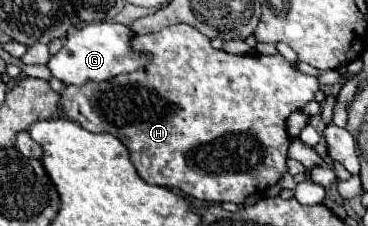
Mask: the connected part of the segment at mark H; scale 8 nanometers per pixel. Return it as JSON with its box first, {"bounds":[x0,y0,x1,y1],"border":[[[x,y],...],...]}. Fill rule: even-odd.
{"bounds":[61,24,319,204],"border":[[[173,24],[173,26],[167,26],[155,34],[147,34],[147,36],[135,36],[133,42],[131,42],[131,48],[135,52],[141,52],[141,54],[149,54],[151,60],[145,68],[137,70],[137,72],[131,72],[131,74],[119,74],[115,76],[113,80],[107,80],[107,82],[101,82],[101,84],[87,84],[85,88],[77,88],[77,86],[67,86],[63,92],[61,92],[61,108],[63,112],[73,120],[73,122],[79,122],[85,130],[91,130],[91,132],[115,132],[121,142],[125,144],[125,148],[129,150],[129,158],[137,170],[137,174],[147,182],[147,184],[155,184],[155,186],[167,186],[167,188],[179,188],[183,190],[185,194],[197,198],[197,200],[203,200],[203,202],[235,202],[235,204],[243,204],[245,198],[249,194],[255,194],[255,192],[261,192],[261,180],[263,180],[263,190],[269,188],[271,184],[277,184],[279,178],[287,172],[287,166],[285,166],[285,160],[287,160],[287,146],[289,146],[289,136],[287,136],[287,130],[285,130],[285,120],[289,118],[291,112],[295,110],[301,110],[309,100],[313,100],[315,92],[319,90],[319,80],[311,74],[305,74],[297,62],[289,62],[287,58],[283,58],[281,54],[271,54],[271,56],[265,56],[265,54],[259,54],[259,52],[249,52],[249,54],[229,54],[229,52],[223,52],[223,50],[215,50],[211,48],[209,44],[209,38],[203,36],[197,28],[189,26],[189,24]]]}

